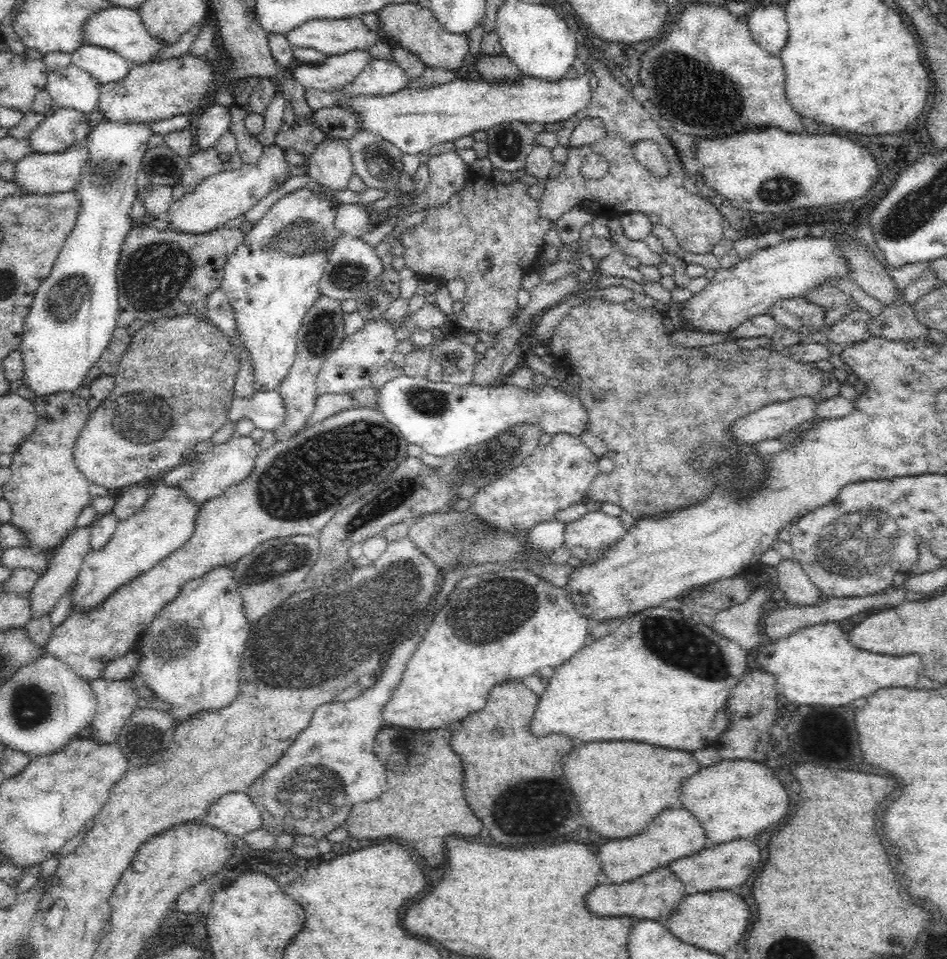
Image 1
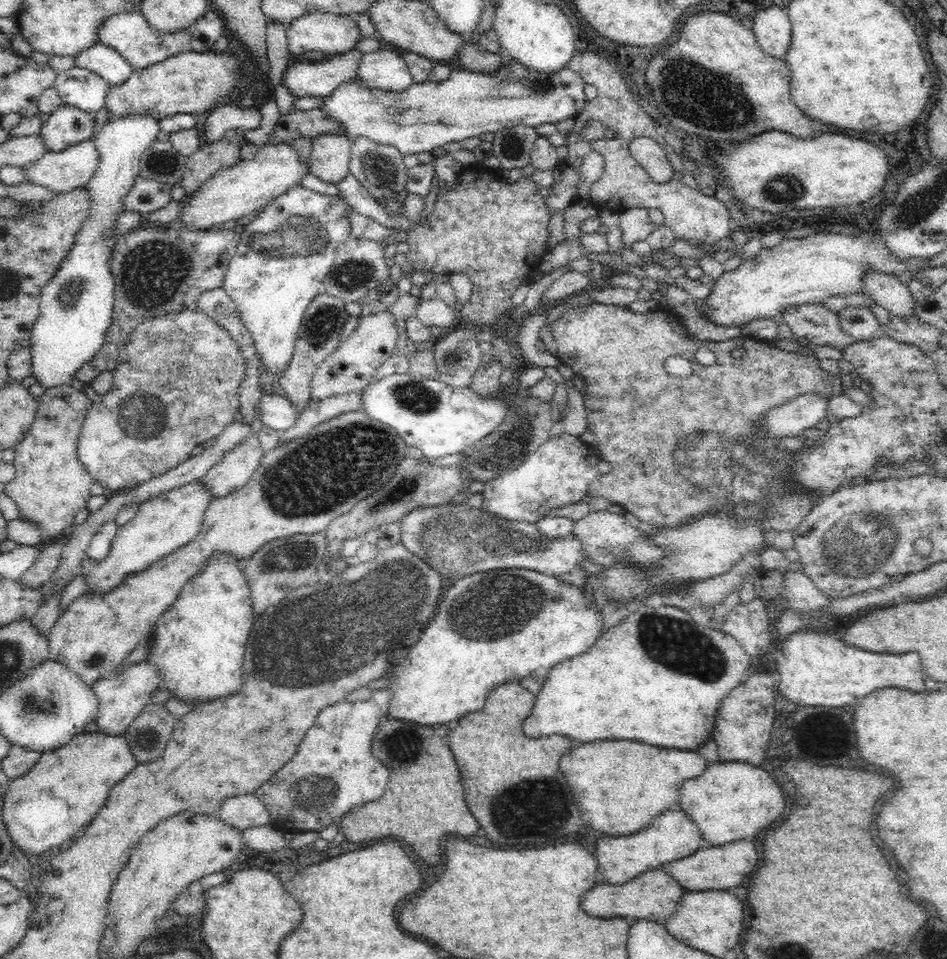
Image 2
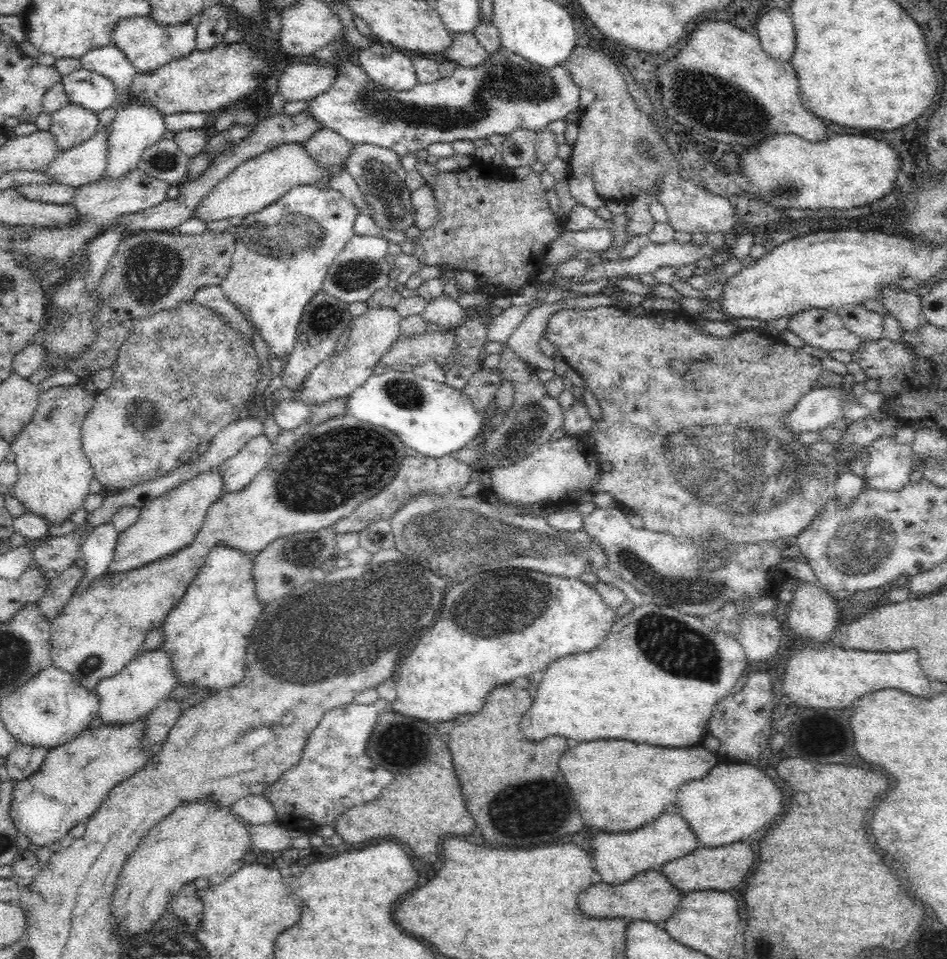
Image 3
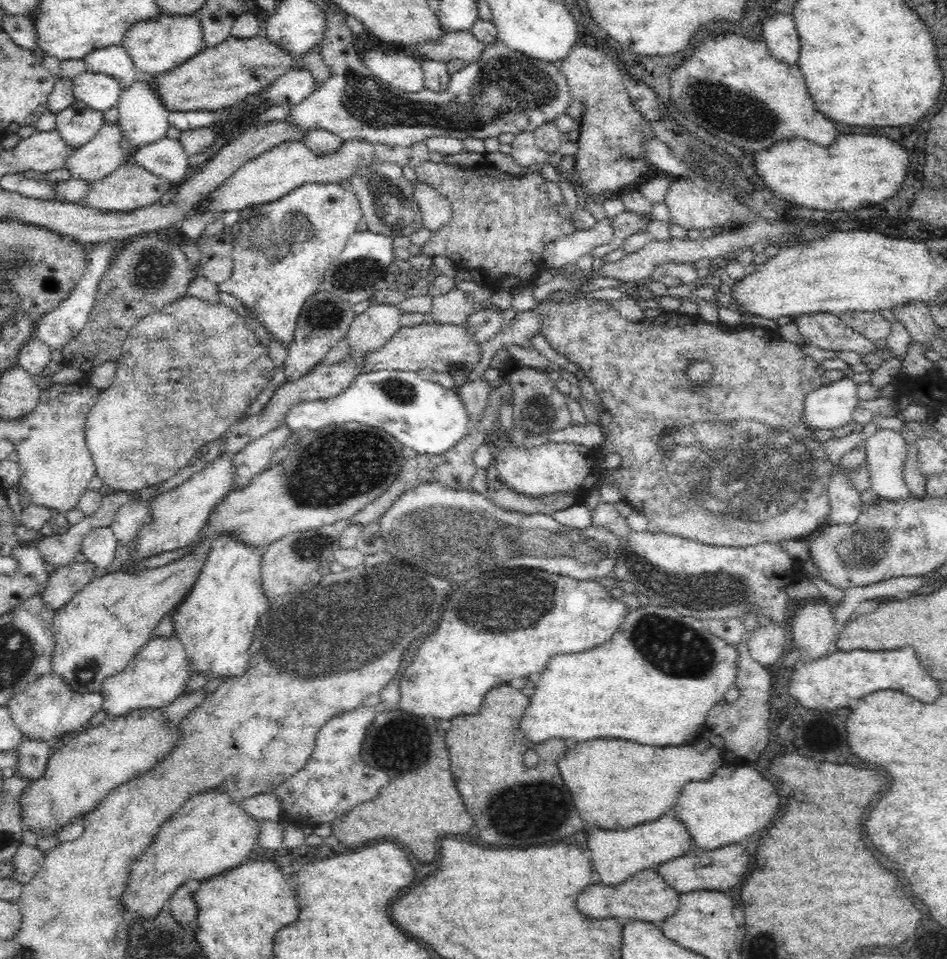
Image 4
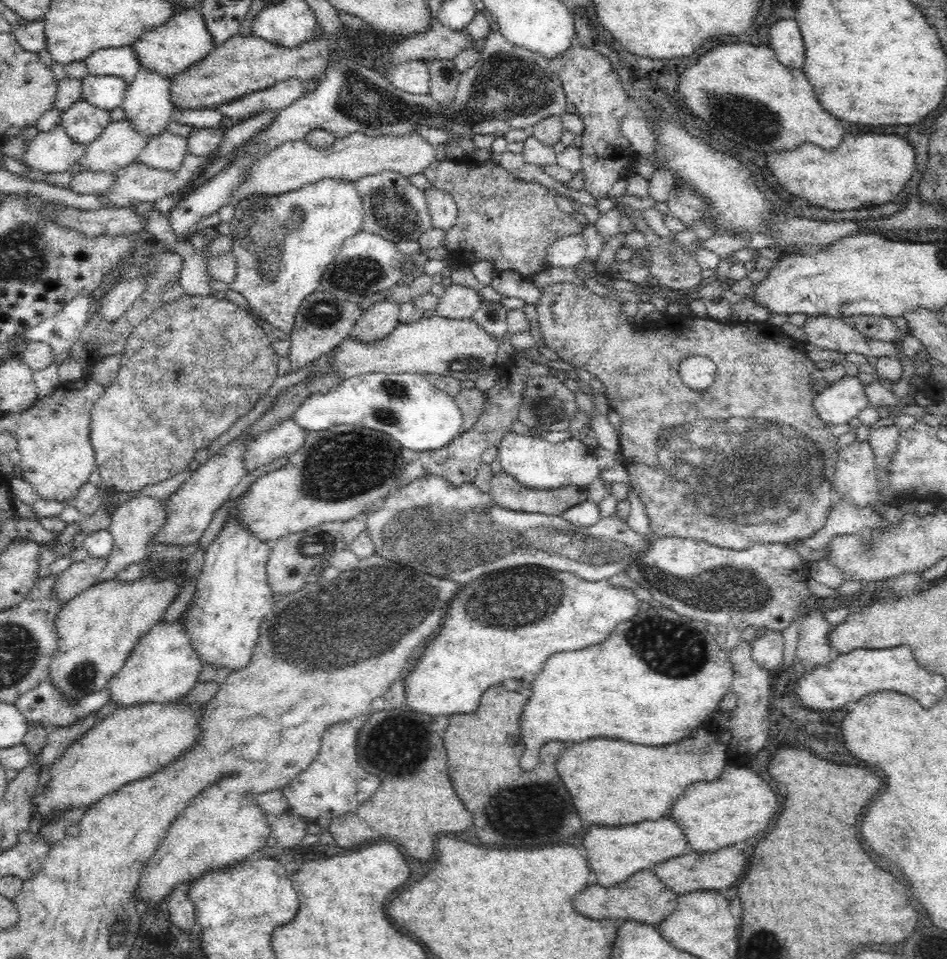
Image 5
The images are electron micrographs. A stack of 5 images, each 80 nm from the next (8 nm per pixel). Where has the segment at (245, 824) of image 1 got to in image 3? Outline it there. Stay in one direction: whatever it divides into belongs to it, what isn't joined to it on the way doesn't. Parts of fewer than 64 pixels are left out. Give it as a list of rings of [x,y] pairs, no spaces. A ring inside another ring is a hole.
[[[265,793],[257,795],[246,795],[229,809],[246,824],[268,824],[277,820],[274,805],[266,798]]]

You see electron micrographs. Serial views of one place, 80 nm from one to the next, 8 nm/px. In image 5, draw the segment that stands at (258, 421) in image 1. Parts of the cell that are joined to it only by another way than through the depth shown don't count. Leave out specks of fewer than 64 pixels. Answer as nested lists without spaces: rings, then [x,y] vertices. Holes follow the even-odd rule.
[[[374,372],[343,380],[326,394],[312,394],[291,416],[306,431],[326,430],[334,425],[370,428],[390,435],[402,447],[420,451],[438,450],[458,437],[462,413],[454,399],[417,373]]]

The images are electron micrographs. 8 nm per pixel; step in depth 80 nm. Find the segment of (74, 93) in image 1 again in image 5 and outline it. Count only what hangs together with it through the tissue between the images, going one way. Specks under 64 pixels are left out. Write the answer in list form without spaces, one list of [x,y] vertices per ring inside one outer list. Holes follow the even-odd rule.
[[[92,76],[81,78],[82,99],[86,100],[98,109],[108,112],[122,107],[126,89],[129,85],[119,76]]]

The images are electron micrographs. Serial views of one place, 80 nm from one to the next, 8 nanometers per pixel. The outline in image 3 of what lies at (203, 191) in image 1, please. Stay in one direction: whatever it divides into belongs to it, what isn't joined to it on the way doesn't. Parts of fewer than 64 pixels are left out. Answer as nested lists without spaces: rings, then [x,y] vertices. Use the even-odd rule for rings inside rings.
[[[285,143],[262,152],[251,160],[241,163],[232,174],[219,182],[206,198],[193,210],[193,215],[202,218],[204,223],[230,216],[240,216],[258,212],[275,200],[282,198],[291,188],[298,185],[314,184],[320,180],[331,180],[332,175],[326,167],[320,167],[316,160],[308,155],[302,143]]]

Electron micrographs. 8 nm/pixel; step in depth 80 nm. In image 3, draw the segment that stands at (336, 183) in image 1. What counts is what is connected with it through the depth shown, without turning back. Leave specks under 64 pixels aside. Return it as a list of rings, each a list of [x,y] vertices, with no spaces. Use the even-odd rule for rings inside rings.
[[[328,128],[318,130],[303,143],[308,155],[320,167],[326,167],[332,175],[345,169],[345,162],[351,154],[352,145]]]

